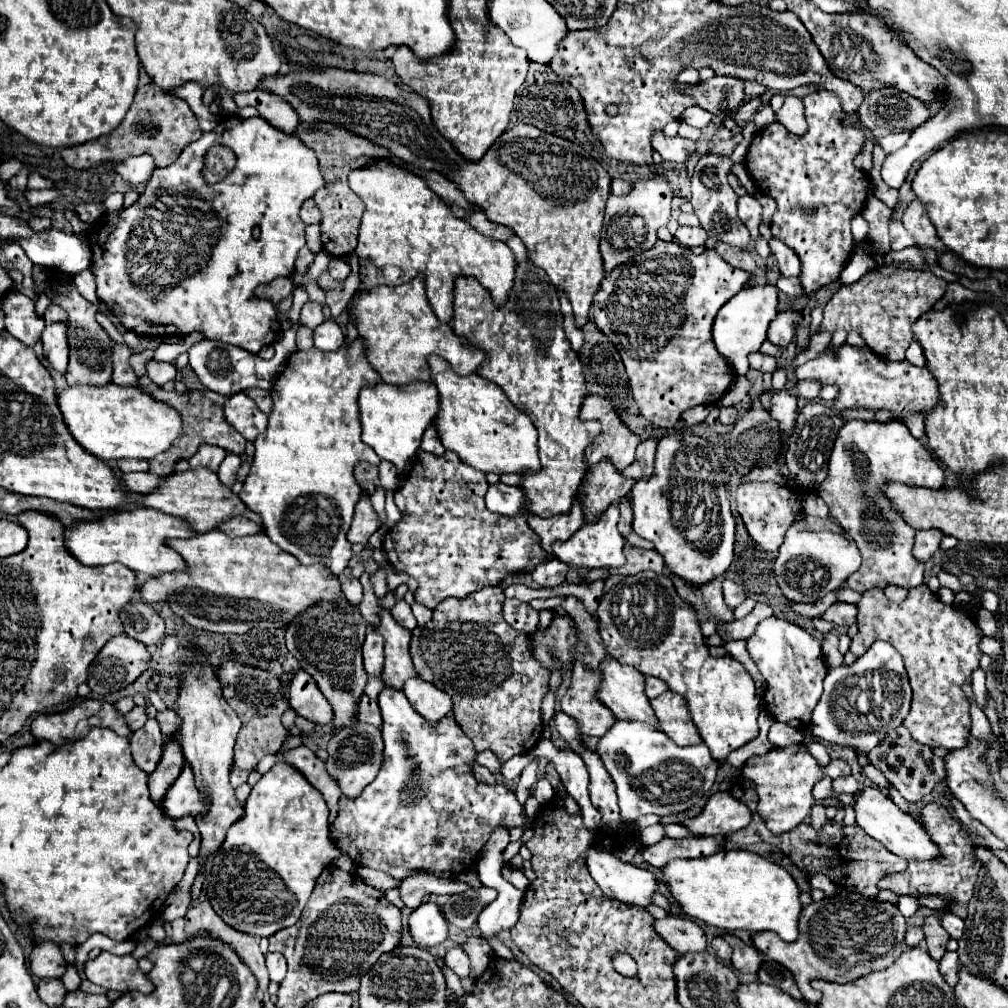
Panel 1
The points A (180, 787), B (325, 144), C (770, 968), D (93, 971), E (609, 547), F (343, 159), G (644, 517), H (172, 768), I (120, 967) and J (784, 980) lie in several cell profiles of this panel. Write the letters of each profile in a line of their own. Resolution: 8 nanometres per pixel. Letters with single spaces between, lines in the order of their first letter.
A
B F
C J
D I
E
G
H

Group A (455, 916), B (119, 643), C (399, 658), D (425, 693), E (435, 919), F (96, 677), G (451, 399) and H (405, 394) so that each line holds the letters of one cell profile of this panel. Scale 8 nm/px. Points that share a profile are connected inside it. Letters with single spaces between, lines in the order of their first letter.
A
B F
C
D
E
G
H

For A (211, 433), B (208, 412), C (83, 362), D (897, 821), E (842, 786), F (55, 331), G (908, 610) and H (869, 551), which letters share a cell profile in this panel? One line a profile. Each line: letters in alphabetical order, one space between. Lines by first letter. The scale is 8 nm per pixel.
A B
C
D
E
F
G
H

